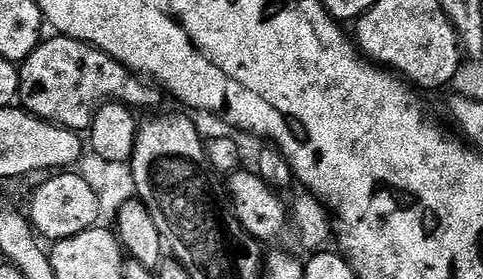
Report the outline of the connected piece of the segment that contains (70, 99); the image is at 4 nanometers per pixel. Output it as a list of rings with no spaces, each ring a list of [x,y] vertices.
[[[51,38],[55,39],[49,40],[48,43],[47,40],[40,42],[35,52],[23,60],[19,67],[18,102],[29,114],[46,122],[55,123],[57,126],[67,127],[71,131],[83,133],[95,120],[96,111],[108,101],[125,103],[132,109],[158,105],[159,95],[161,96],[160,88],[144,81],[136,72],[130,71],[124,63],[118,63],[116,59],[109,57],[109,53],[105,53],[100,47],[94,47],[91,43],[82,43],[79,39]]]

